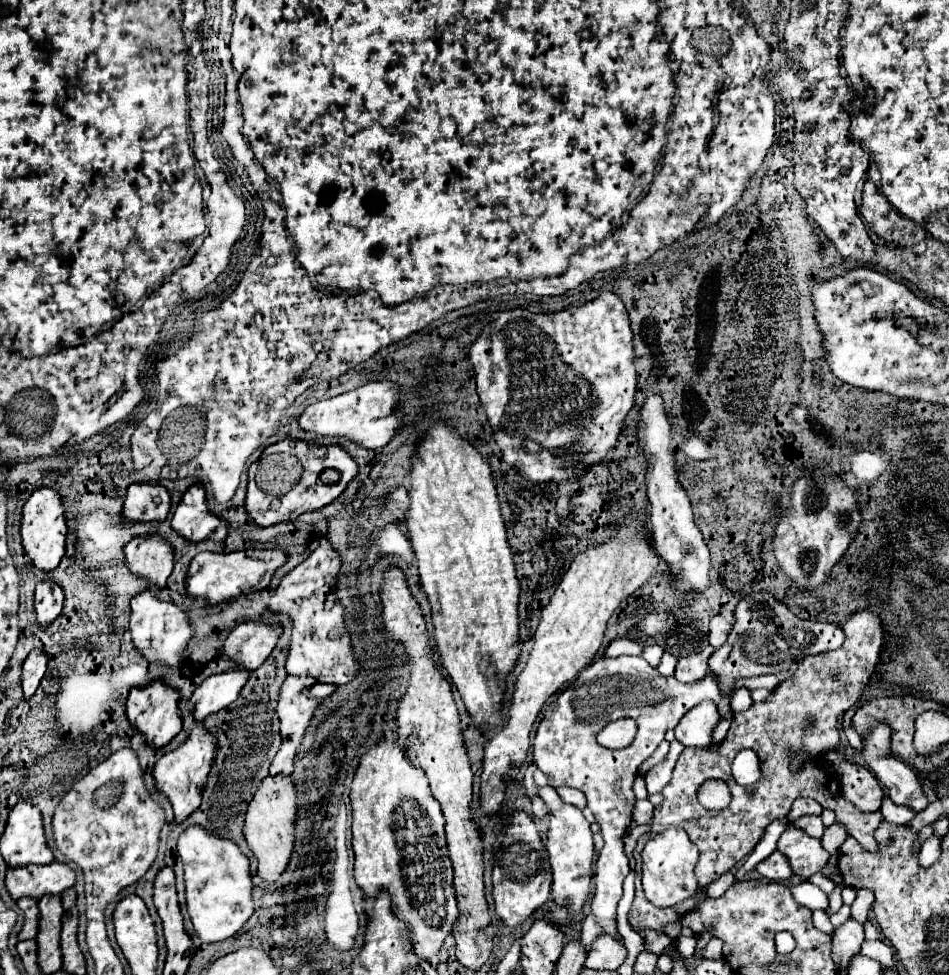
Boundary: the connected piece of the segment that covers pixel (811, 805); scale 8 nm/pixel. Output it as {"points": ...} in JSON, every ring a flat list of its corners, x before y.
{"points":[[798,798,792,806,792,812,790,812,790,820,794,818,800,818,800,816,806,816,806,814,814,814,814,816,820,816,822,814,822,806,818,806,818,802,814,802,812,798]]}

